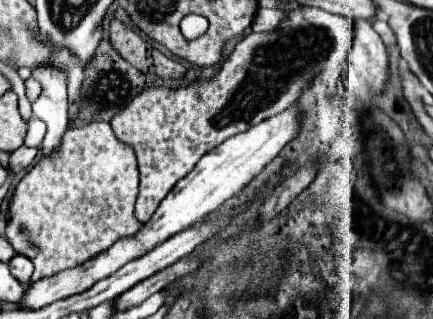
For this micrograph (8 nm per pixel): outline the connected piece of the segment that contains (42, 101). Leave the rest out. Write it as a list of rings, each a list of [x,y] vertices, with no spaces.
[[[39,64],[33,70],[33,78],[41,84],[41,94],[33,102],[33,116],[47,124],[41,152],[51,152],[61,142],[67,130],[67,76],[63,70],[51,64]]]

